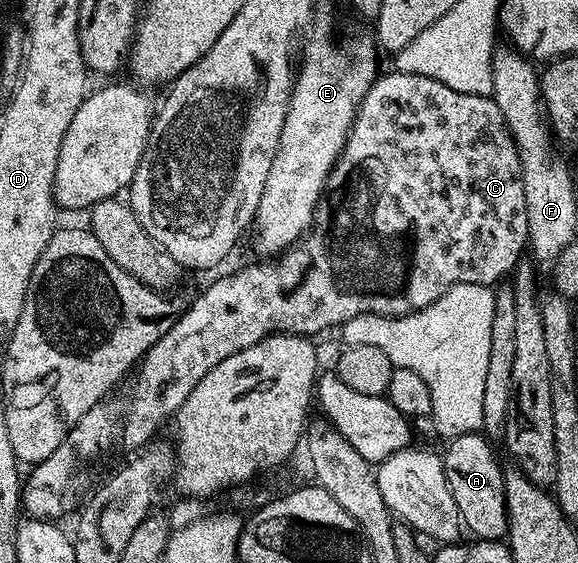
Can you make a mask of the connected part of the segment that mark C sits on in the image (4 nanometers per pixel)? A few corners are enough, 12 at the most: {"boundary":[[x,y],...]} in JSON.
{"boundary":[[383,72],[312,228],[218,277],[29,470],[34,519],[228,355],[497,286],[527,248],[494,102]]}

